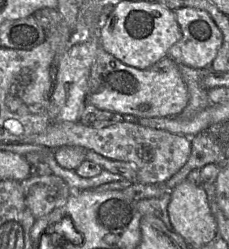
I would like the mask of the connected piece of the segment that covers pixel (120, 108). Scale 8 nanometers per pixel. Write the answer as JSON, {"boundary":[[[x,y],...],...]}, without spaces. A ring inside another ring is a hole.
{"boundary":[[[99,38],[99,48],[88,78],[85,103],[138,118],[178,116],[189,102],[188,89],[178,66],[168,55],[147,69],[137,69],[107,53],[101,47]]]}

